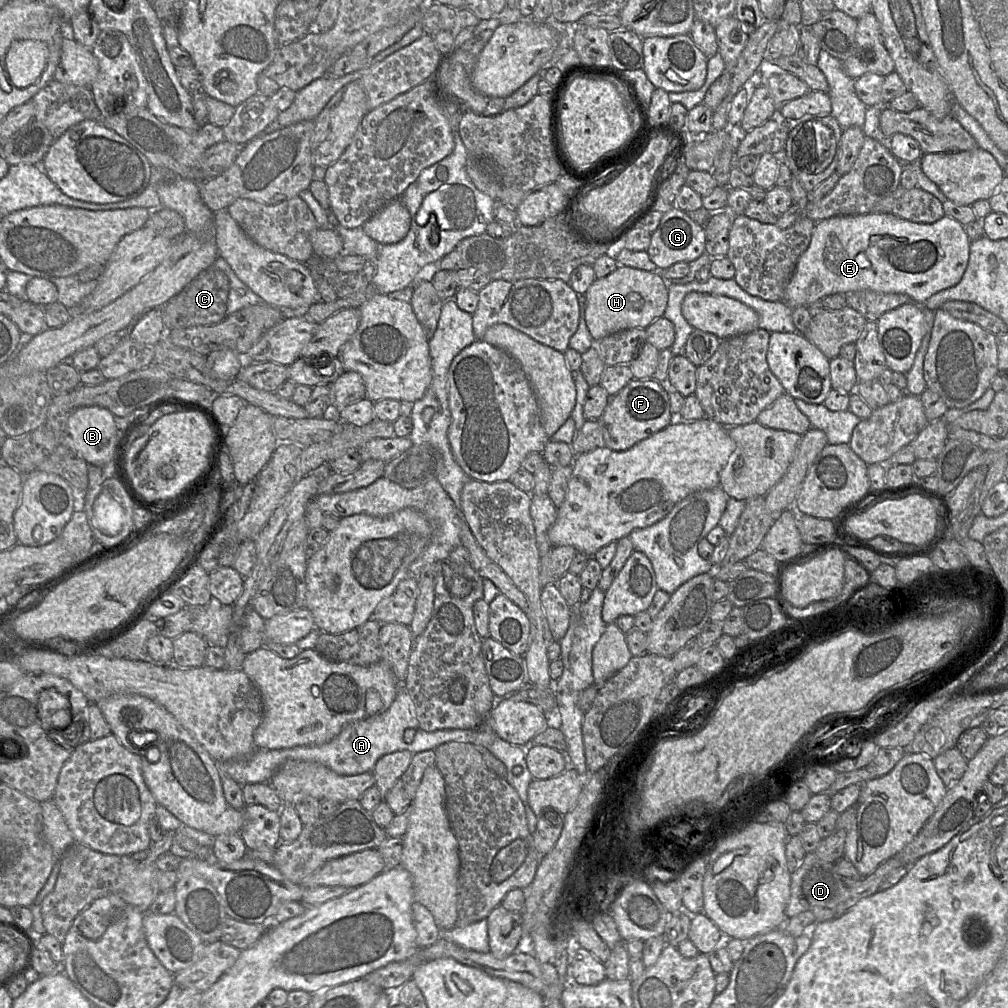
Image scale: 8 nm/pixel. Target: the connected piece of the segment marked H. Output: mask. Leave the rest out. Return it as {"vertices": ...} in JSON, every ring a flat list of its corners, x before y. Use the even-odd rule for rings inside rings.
{"vertices":[[619,265,618,268,610,273,608,276,603,278,596,278,593,283,590,285,588,290,585,293,586,301,585,301,585,321,588,327,588,330,591,334,591,337,594,341,600,340,608,335,617,333,619,331,632,329,632,328,641,328,646,329,654,320,663,317,664,312,667,307,668,303,668,282,662,277,661,273,659,272,648,272,636,268,631,268,623,265]]}

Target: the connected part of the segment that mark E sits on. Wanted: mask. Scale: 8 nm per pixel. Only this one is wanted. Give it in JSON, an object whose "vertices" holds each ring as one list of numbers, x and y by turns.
{"vertices":[[887,213,834,216,815,223,810,244,800,256,781,301,794,309,807,307,832,294,872,290,906,294,924,306,932,295,960,282,969,255,970,240,964,226,950,216,945,215,934,223,915,223]]}

